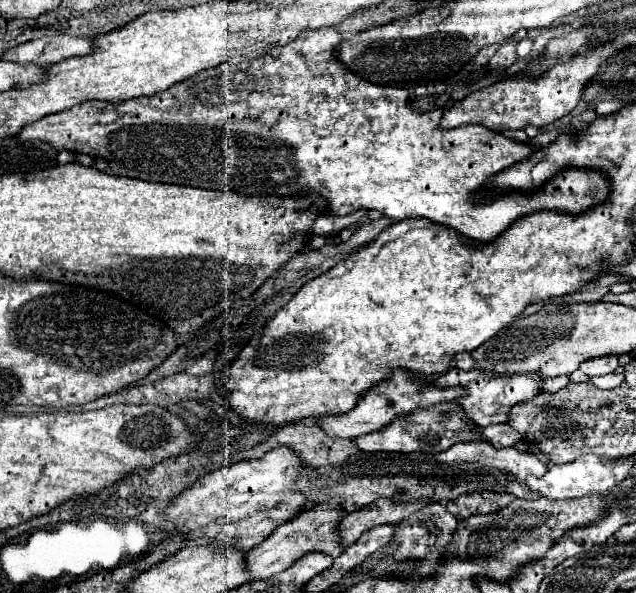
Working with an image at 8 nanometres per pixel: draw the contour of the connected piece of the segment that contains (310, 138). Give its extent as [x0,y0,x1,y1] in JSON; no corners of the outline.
[16,28,610,242]

